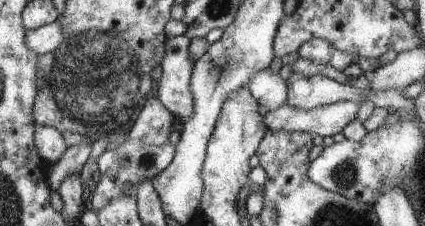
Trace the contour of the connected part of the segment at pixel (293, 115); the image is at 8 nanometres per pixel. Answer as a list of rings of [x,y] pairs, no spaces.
[[[340,100],[308,111],[282,105],[263,116],[264,126],[270,132],[306,132],[328,138],[350,124],[357,117],[359,107],[360,100]]]

